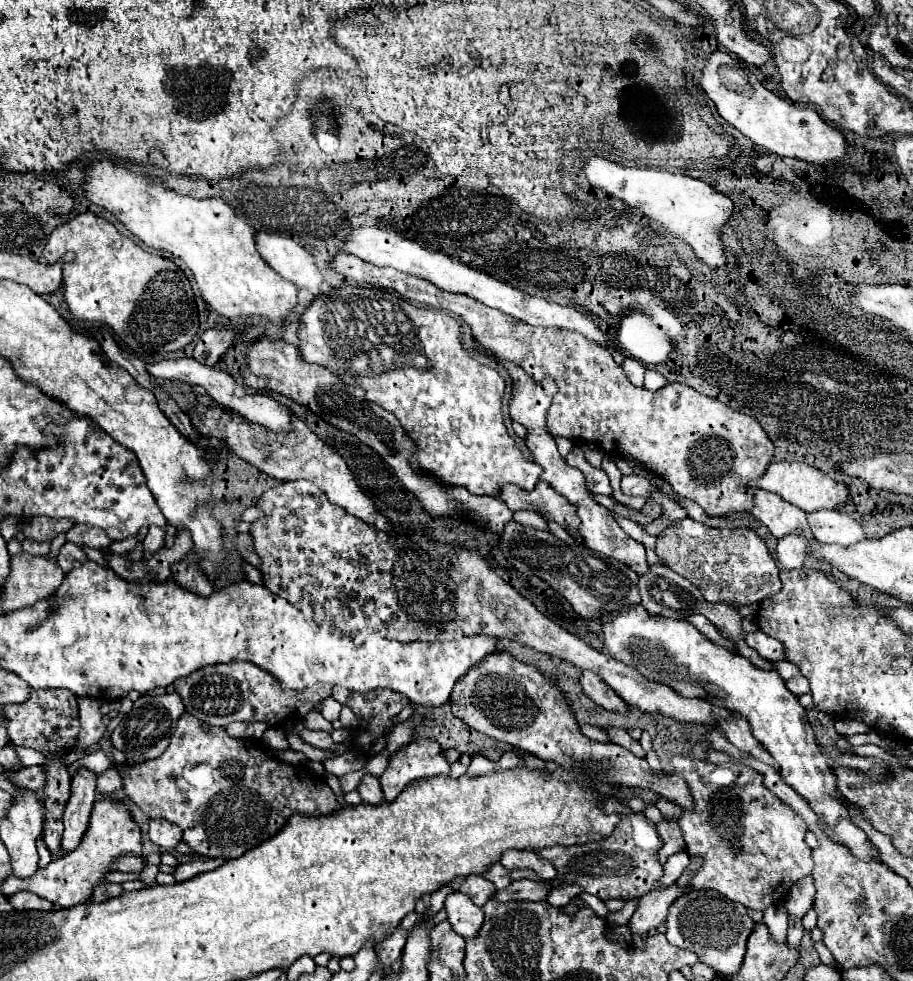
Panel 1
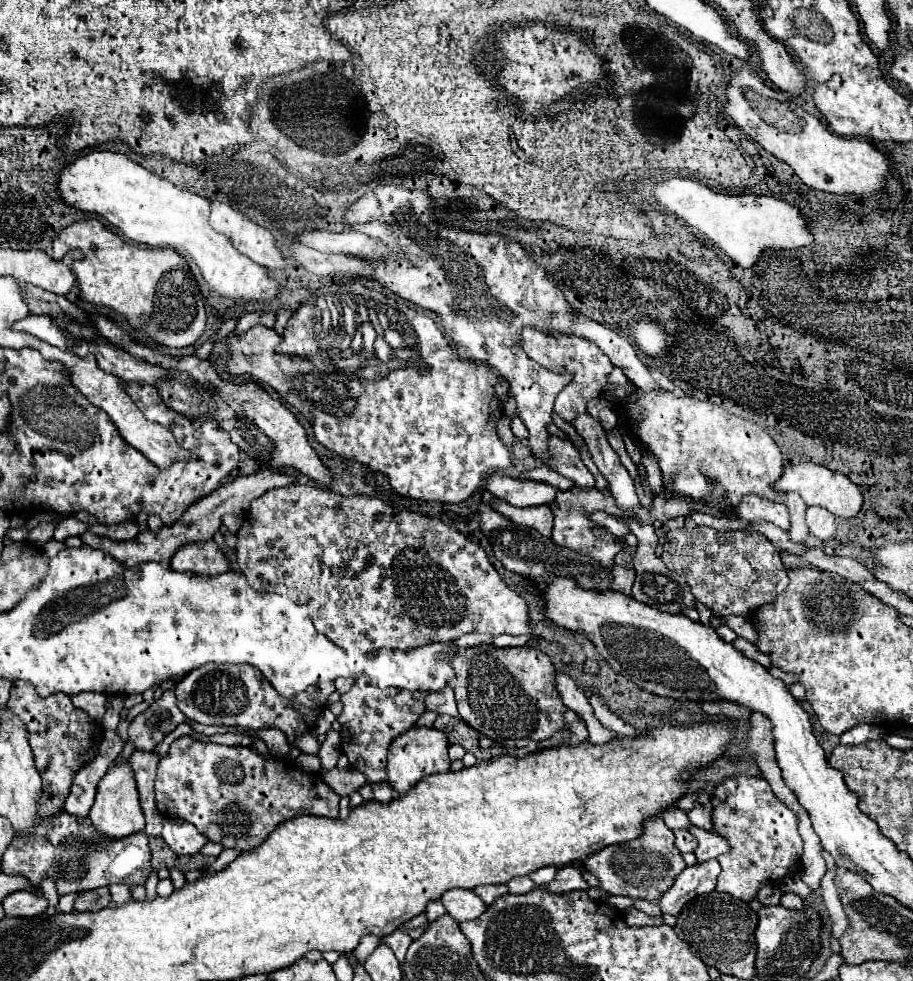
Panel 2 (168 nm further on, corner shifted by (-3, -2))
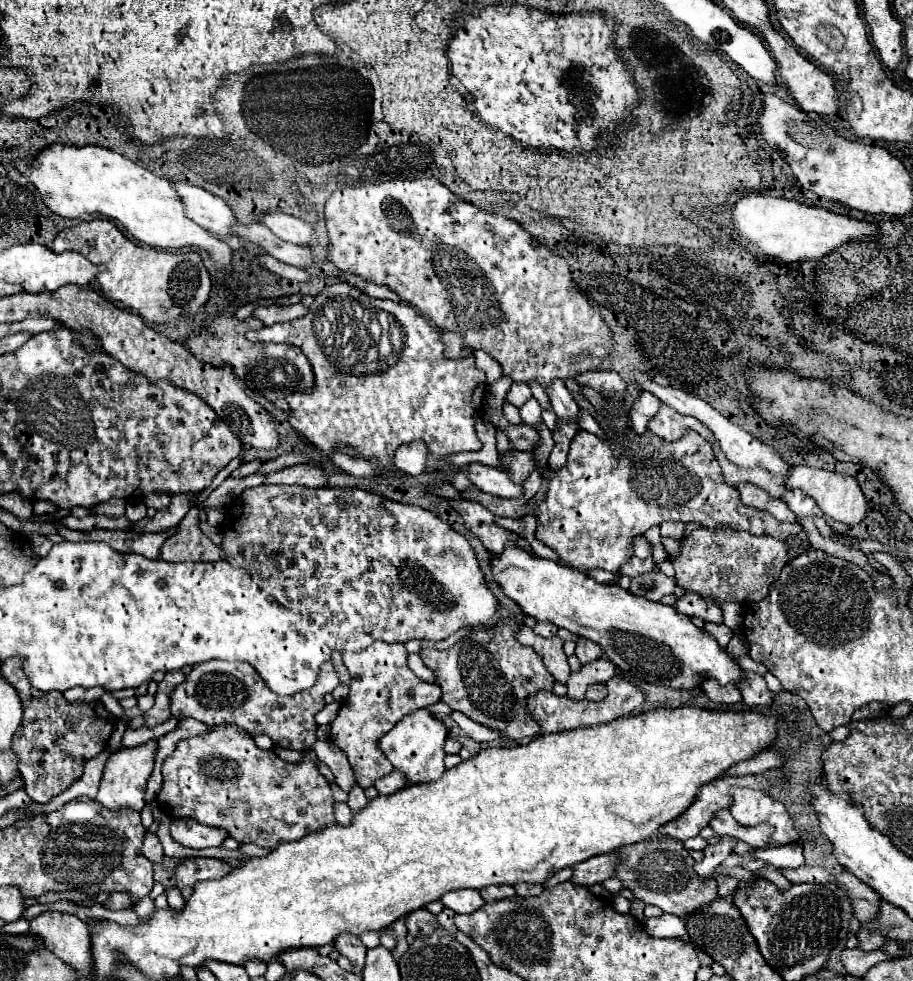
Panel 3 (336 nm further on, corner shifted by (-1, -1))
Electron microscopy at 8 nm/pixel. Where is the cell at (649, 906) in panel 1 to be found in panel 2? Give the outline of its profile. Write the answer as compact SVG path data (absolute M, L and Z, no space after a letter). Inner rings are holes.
M706 860L694 866L688 866L674 882L674 886L658 900L664 914L678 916L684 904L700 894L712 892L716 888L716 878L720 874L718 860Z

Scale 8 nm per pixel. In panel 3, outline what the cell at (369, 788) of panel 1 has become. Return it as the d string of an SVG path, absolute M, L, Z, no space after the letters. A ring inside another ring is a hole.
M396 771L374 783L374 787L378 789L380 795L392 795L392 793L404 789L406 785L408 785L408 781L404 781L404 777L400 777L400 773L396 773Z

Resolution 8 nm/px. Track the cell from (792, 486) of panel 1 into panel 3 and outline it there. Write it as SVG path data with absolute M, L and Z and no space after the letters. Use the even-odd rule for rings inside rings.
M798 465L790 469L790 475L786 479L786 489L800 489L806 495L810 495L816 505L824 511L826 517L832 517L836 521L842 521L846 525L856 525L864 519L866 515L866 499L860 491L860 485L854 477L850 475L842 475L842 473L830 473L824 469L816 469L816 467L806 467L806 465Z

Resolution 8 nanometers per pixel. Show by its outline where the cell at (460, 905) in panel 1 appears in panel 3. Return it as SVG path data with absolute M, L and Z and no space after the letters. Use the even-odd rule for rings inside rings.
M458 889L458 891L450 891L442 897L444 907L452 909L454 913L474 913L476 909L480 909L484 905L484 899L480 897L478 891L474 889Z

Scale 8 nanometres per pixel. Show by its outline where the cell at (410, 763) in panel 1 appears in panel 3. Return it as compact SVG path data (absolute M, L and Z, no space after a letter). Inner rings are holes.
M420 709L416 713L410 713L408 717L402 717L392 731L388 731L380 747L386 753L388 761L394 765L396 771L400 771L410 783L426 783L438 779L446 767L444 767L444 741L448 737L448 731L442 721L438 721L434 715L428 713L428 709Z

